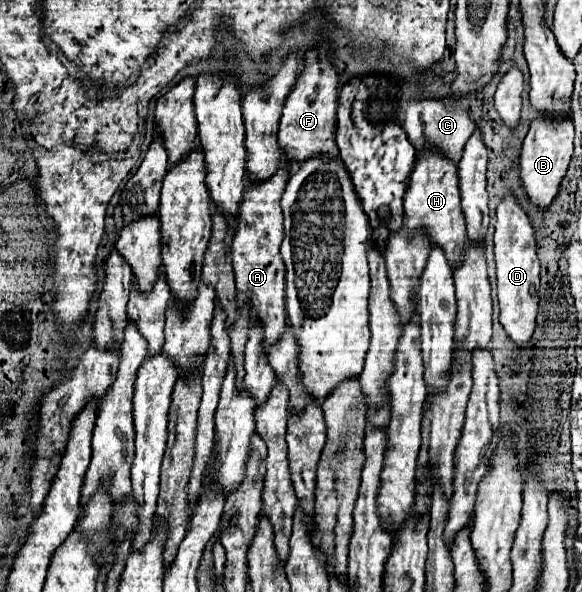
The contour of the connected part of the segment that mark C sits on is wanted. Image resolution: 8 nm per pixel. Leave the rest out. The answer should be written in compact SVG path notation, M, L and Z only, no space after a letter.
M413 99L407 107L407 117L403 123L403 129L407 133L409 143L413 147L425 147L425 143L433 143L433 147L441 147L445 155L453 157L453 163L459 163L461 151L465 143L469 141L469 135L475 131L475 125L471 123L469 115L465 113L463 107L459 107L457 101L453 99Z

